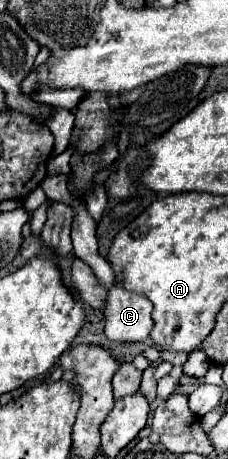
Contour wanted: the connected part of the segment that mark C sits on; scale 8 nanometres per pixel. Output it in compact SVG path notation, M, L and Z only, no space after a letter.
M115 279L107 295L105 335L111 341L145 341L153 329L153 303L145 295L131 293Z

